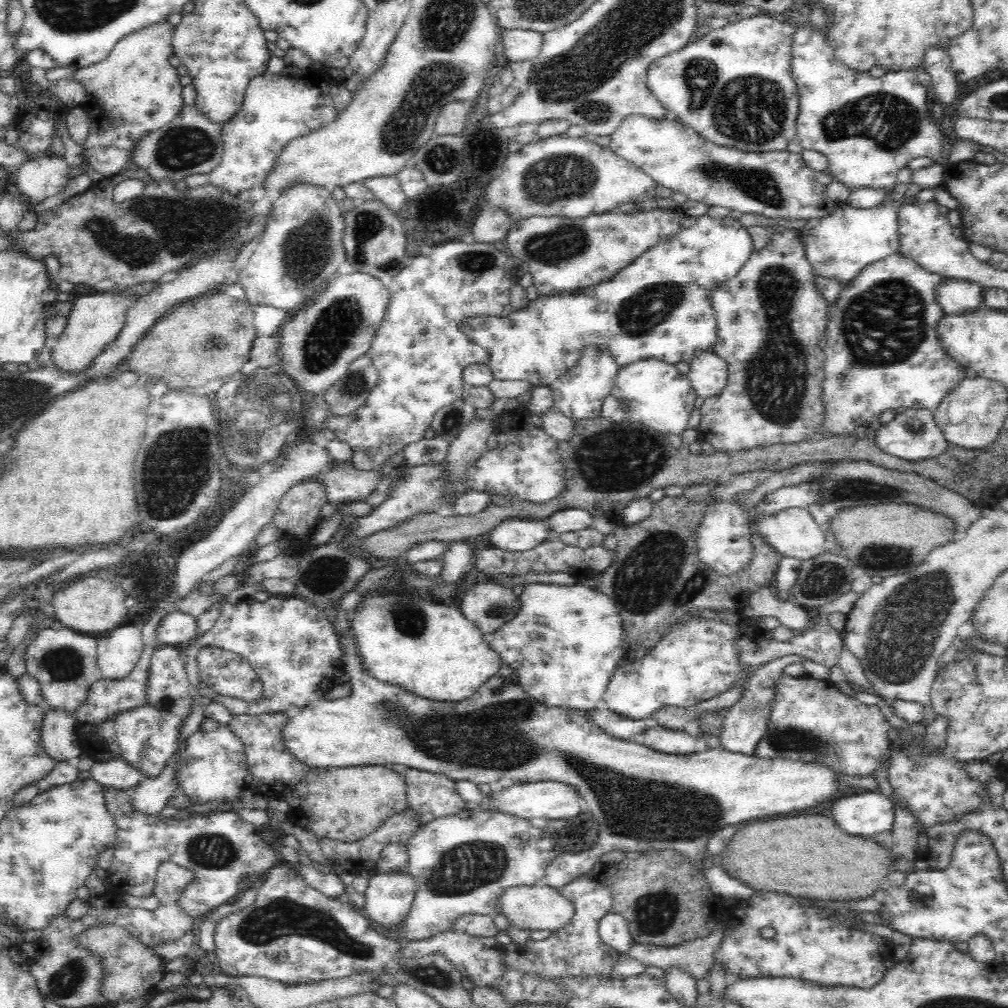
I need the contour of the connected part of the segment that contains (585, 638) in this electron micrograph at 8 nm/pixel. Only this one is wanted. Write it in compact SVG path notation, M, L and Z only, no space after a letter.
M533 582L525 585L520 604L520 613L487 637L491 649L512 670L512 677L520 688L538 704L582 711L594 708L603 698L614 672L622 665L624 654L622 625L611 597L598 588L594 590L577 582L574 585Z

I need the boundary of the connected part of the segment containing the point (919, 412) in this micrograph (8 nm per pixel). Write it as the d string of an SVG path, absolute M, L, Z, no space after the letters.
M907 408L898 411L896 416L880 428L880 432L872 432L878 436L872 436L881 448L889 456L894 456L908 462L922 461L941 456L946 452L948 441L942 432L940 425L936 423L933 411L925 408Z

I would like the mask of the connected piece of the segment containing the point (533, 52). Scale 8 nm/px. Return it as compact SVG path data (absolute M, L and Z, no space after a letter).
M513 28L512 30L502 30L500 36L504 46L504 56L508 62L524 60L533 62L540 52L544 33Z

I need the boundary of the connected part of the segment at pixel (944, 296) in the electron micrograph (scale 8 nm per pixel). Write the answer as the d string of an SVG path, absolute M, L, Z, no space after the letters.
M944 278L936 297L948 316L972 314L985 305L984 287L964 280Z

